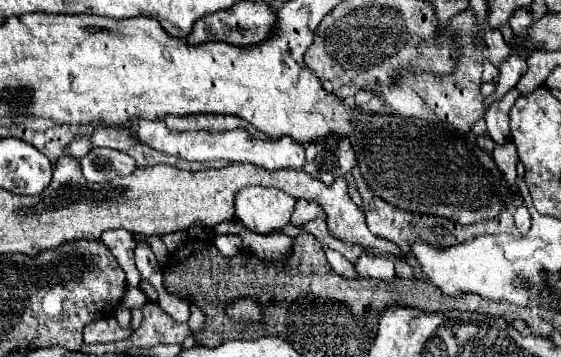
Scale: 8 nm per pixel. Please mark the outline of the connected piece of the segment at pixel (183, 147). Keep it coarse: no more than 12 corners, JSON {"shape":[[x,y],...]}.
{"shape":[[165,122],[129,128],[143,144],[183,160],[249,162],[303,170],[305,146],[293,138],[173,134]]}

